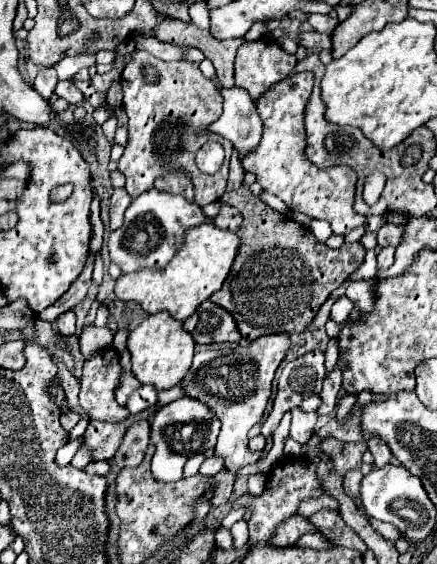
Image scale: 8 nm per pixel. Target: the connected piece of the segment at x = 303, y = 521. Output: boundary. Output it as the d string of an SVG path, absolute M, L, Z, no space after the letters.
M297 514L295 518L289 518L279 526L279 530L275 532L273 544L277 544L277 546L295 544L303 534L315 534L315 532L319 532L319 528L307 516Z

